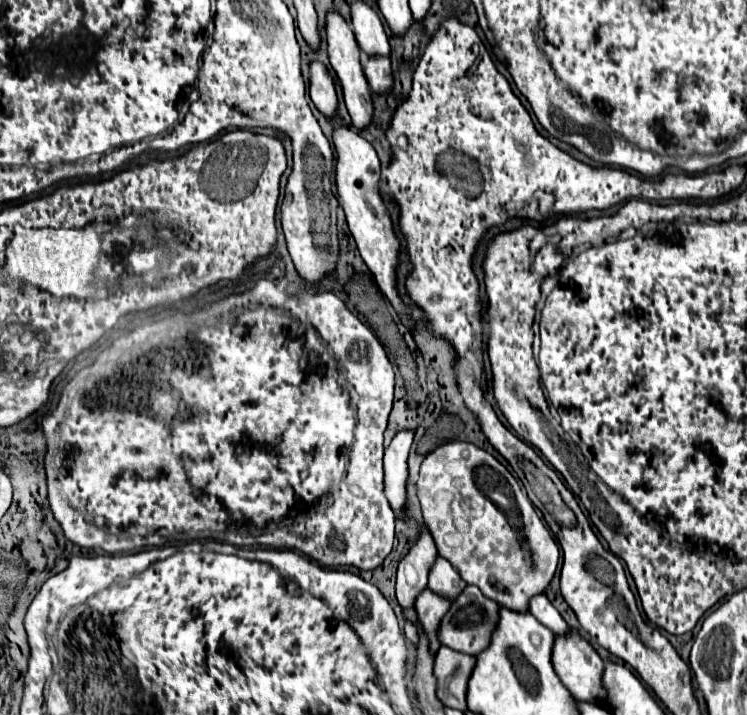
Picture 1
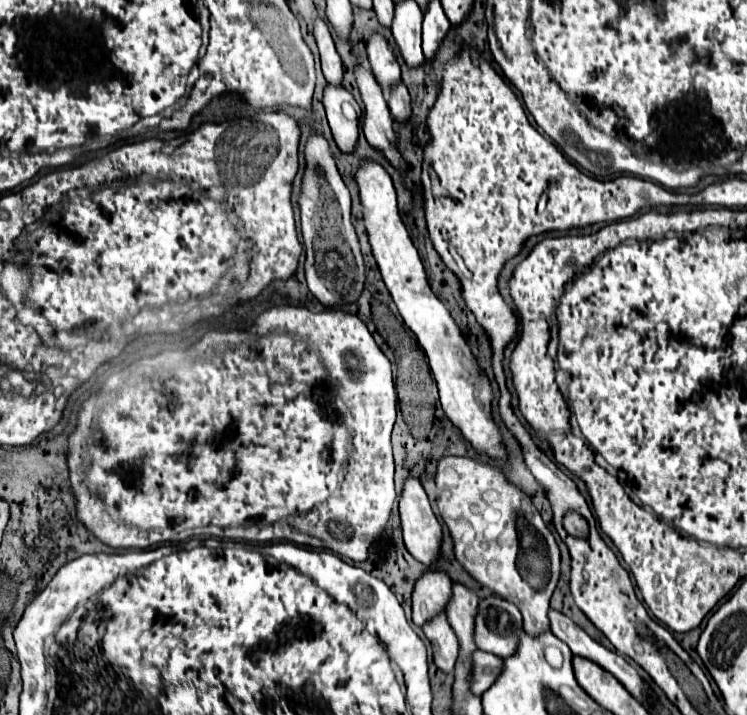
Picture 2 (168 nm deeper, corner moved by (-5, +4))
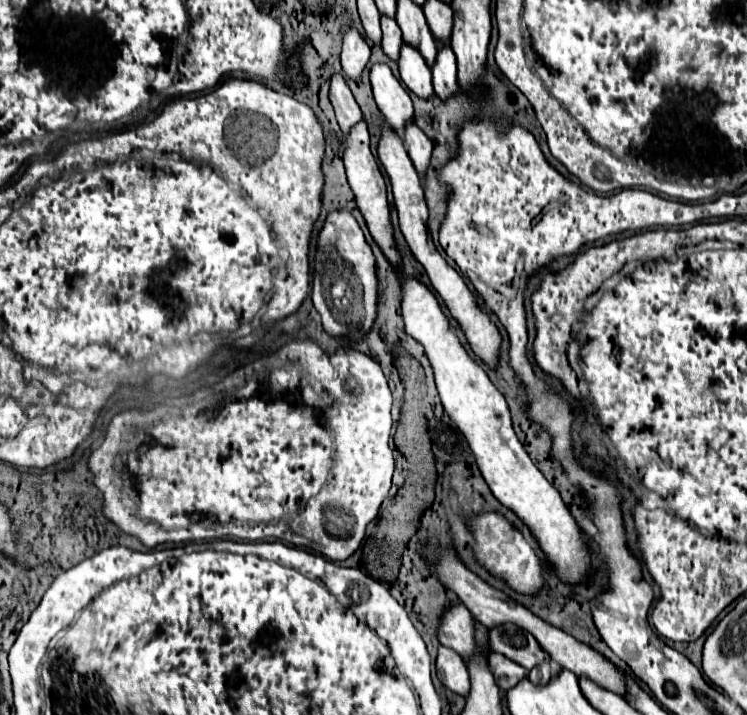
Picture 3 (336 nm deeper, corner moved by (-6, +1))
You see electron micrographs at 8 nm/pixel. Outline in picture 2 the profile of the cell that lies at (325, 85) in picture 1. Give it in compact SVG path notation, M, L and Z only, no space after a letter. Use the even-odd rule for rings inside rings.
M327 84L323 92L323 106L337 146L343 152L353 152L359 136L359 104L343 86Z

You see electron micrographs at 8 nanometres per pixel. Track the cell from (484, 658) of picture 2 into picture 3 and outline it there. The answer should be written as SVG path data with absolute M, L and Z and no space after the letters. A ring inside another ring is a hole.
M498 653L490 655L488 663L490 663L490 669L494 673L498 687L504 689L504 691L508 691L510 687L516 687L530 673L526 667L522 667L522 665L514 663L512 659L506 659L504 655L498 655Z

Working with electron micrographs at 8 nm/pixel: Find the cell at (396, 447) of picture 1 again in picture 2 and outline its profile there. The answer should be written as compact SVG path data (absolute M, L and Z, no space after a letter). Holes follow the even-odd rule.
M407 476L399 496L399 516L407 550L425 566L433 566L441 548L441 524L415 476Z

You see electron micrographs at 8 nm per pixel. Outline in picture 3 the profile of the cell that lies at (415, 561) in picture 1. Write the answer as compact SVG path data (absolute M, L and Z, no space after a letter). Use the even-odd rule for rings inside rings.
M462 603L450 607L444 613L440 621L438 639L444 647L456 651L464 659L464 663L468 663L470 657L476 653L478 641L474 641L474 617Z

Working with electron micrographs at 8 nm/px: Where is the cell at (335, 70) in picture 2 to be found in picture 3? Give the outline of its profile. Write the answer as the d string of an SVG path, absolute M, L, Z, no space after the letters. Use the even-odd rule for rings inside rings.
M334 75L332 77L332 85L330 85L330 101L334 105L336 111L336 119L338 125L342 129L344 135L350 133L350 129L362 121L362 111L358 107L358 103L354 101L354 95L350 93L346 81L342 75Z

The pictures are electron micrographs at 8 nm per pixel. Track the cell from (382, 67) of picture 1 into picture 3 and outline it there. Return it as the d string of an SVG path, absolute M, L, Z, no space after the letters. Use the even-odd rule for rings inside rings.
M414 121L408 123L408 127L402 133L402 139L406 143L406 151L420 175L424 179L426 167L430 165L430 155L432 155L432 141L414 125Z

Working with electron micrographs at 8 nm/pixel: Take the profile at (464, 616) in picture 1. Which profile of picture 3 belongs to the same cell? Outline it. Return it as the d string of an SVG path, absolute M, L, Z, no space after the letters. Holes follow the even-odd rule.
M512 623L490 629L490 645L496 653L506 655L508 659L520 663L526 669L534 669L542 663L544 653L534 635Z

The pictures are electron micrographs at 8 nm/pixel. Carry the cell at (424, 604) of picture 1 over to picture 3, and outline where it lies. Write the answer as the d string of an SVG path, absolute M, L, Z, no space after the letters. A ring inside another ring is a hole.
M440 647L438 649L438 659L436 659L436 673L438 679L454 693L466 697L470 693L470 677L468 677L468 669L462 661L462 657L458 657L452 649L448 647Z

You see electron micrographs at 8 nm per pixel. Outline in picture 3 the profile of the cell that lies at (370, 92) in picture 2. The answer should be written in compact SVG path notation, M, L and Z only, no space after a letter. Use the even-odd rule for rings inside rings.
M386 125L382 131L382 139L378 145L378 157L382 161L382 165L388 171L390 183L392 183L392 191L394 191L394 203L398 209L398 217L400 217L400 229L406 237L406 243L410 247L410 251L414 253L414 257L420 261L420 265L424 267L434 291L440 295L440 299L444 301L448 313L458 321L458 325L462 327L468 345L472 347L472 351L476 353L478 359L484 361L484 365L488 365L490 369L498 369L498 361L500 361L500 343L502 343L502 335L496 327L496 323L490 319L490 315L486 311L482 311L482 307L478 305L474 293L468 289L468 285L464 283L464 277L446 263L446 259L440 255L440 251L436 249L432 235L428 231L428 207L424 201L424 191L422 191L422 183L418 173L414 171L414 165L404 149L404 141Z

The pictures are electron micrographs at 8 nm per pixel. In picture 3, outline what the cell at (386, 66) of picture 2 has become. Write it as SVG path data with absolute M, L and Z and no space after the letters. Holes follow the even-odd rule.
M378 63L370 69L370 81L376 105L382 111L388 127L392 127L392 131L396 133L402 133L404 127L414 117L410 95L406 93L402 83L394 77L390 67L384 63Z

